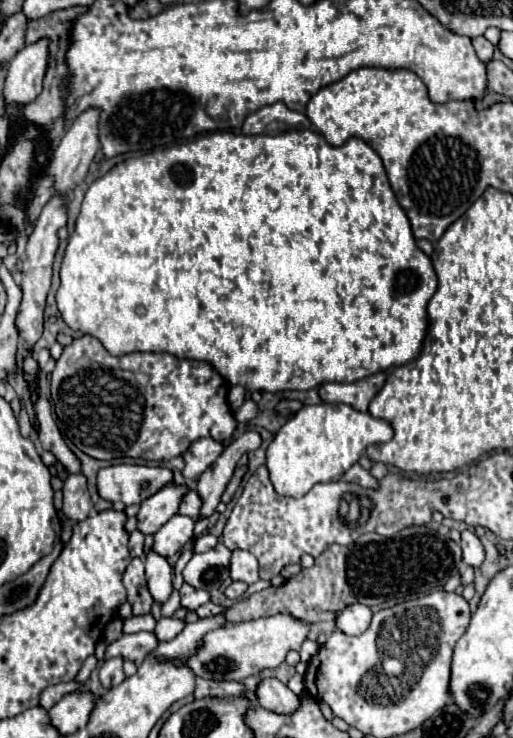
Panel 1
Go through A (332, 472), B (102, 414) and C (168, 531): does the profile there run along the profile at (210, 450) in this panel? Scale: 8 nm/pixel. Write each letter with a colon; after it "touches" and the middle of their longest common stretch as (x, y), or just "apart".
A: apart
B: touches (199, 439)
C: apart

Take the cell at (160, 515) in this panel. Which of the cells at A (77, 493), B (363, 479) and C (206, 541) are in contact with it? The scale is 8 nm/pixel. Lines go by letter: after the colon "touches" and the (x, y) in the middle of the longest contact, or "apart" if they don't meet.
A: apart
B: apart
C: apart

